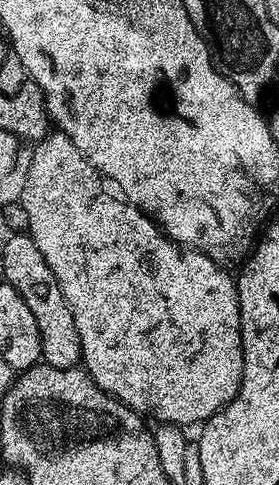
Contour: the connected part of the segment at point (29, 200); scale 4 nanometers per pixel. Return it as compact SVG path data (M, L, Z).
M48 132L42 141L34 146L31 153L31 166L27 169L27 178L23 181L23 198L21 204L27 216L26 232L30 233L33 243L41 255L45 255L45 263L49 263L49 271L57 279L61 287L61 295L65 295L65 303L69 303L69 311L73 311L73 323L77 323L77 335L81 335L81 351L83 352L82 368L95 380L97 387L109 395L125 403L134 413L165 425L202 426L217 411L224 409L237 395L243 382L243 344L241 343L241 311L239 310L239 286L236 278L227 274L228 270L209 259L203 253L184 251L176 245L160 226L156 225L144 210L132 205L122 196L114 197L107 188L108 182L102 173L93 168L89 159L73 147L73 143L63 133Z

